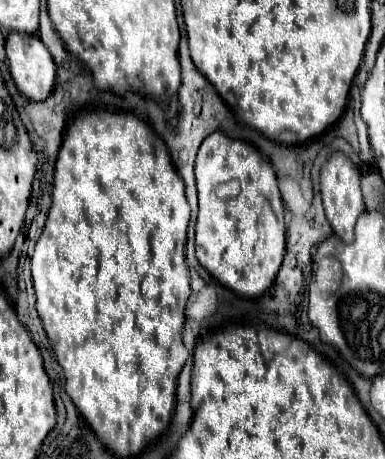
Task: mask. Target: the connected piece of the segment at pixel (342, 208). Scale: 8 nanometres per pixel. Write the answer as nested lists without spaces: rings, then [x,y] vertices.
[[[335,152],[321,168],[321,198],[325,204],[325,216],[333,228],[333,234],[339,236],[343,242],[351,242],[355,238],[353,236],[355,222],[365,212],[359,180],[361,180],[361,172],[341,152]]]

